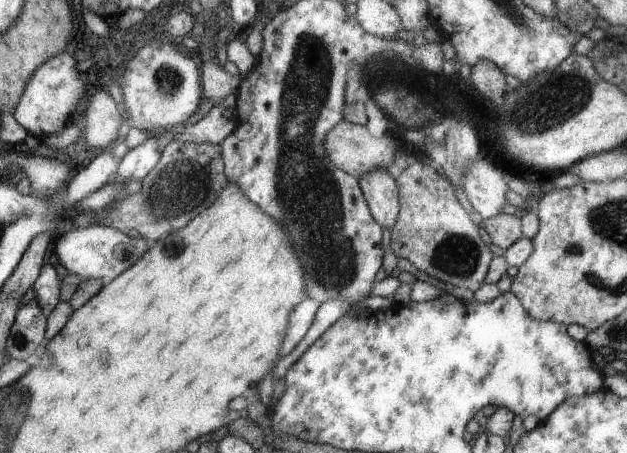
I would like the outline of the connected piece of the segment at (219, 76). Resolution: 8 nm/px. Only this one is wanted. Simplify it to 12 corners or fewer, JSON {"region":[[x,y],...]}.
{"region":[[207,61],[202,89],[213,106],[237,93],[243,75]]}

